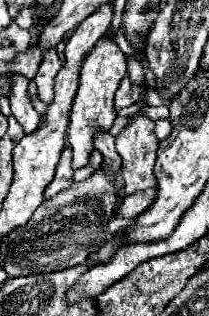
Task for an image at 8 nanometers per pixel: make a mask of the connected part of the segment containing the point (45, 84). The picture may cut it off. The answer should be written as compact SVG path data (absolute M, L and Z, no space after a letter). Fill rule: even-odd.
M53 47L45 49L43 61L41 61L39 71L33 79L37 83L37 93L43 103L49 103L49 99L53 99L53 79L59 69L61 69L61 61L57 57L57 51Z

